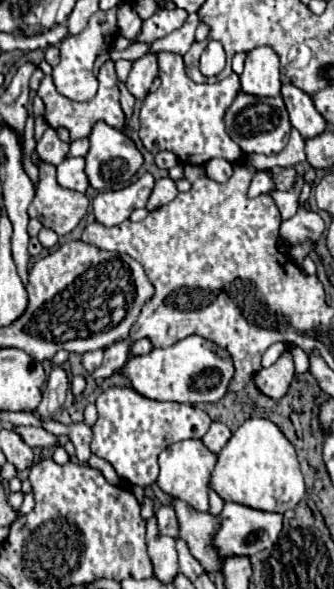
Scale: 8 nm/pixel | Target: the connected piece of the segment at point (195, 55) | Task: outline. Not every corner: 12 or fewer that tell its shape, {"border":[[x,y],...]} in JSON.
{"border":[[195,41],[183,55],[187,75],[195,83],[205,83],[199,70],[205,41]]}

